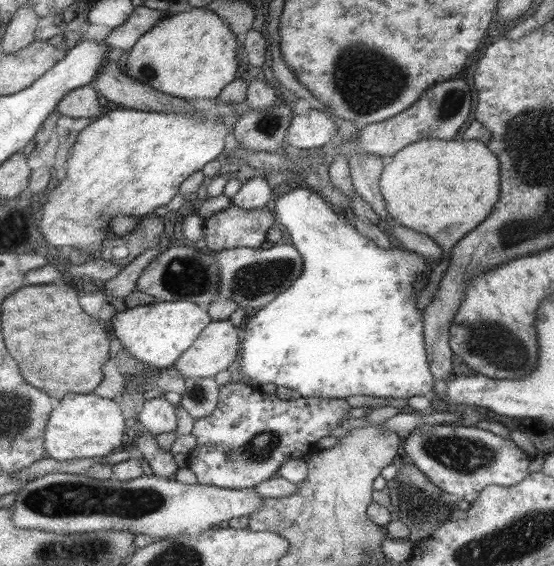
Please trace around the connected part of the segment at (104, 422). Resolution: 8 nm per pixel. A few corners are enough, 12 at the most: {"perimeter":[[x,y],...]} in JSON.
{"perimeter":[[67,394],[46,448],[57,461],[107,457],[125,420],[115,400]]}

